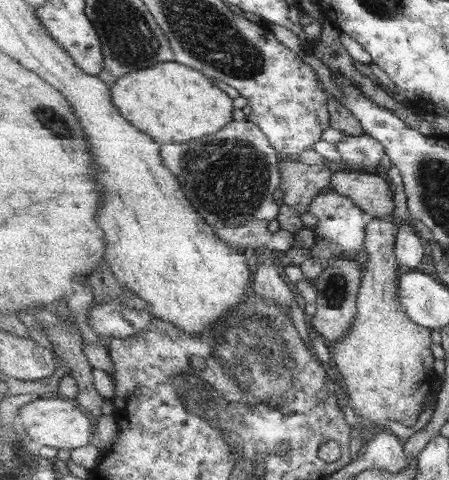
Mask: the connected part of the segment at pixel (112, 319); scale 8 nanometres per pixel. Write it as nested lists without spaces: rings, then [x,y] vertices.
[[[111,301],[90,306],[88,325],[105,340],[106,337],[126,340],[146,329],[154,319],[149,311],[127,309],[124,305]]]

